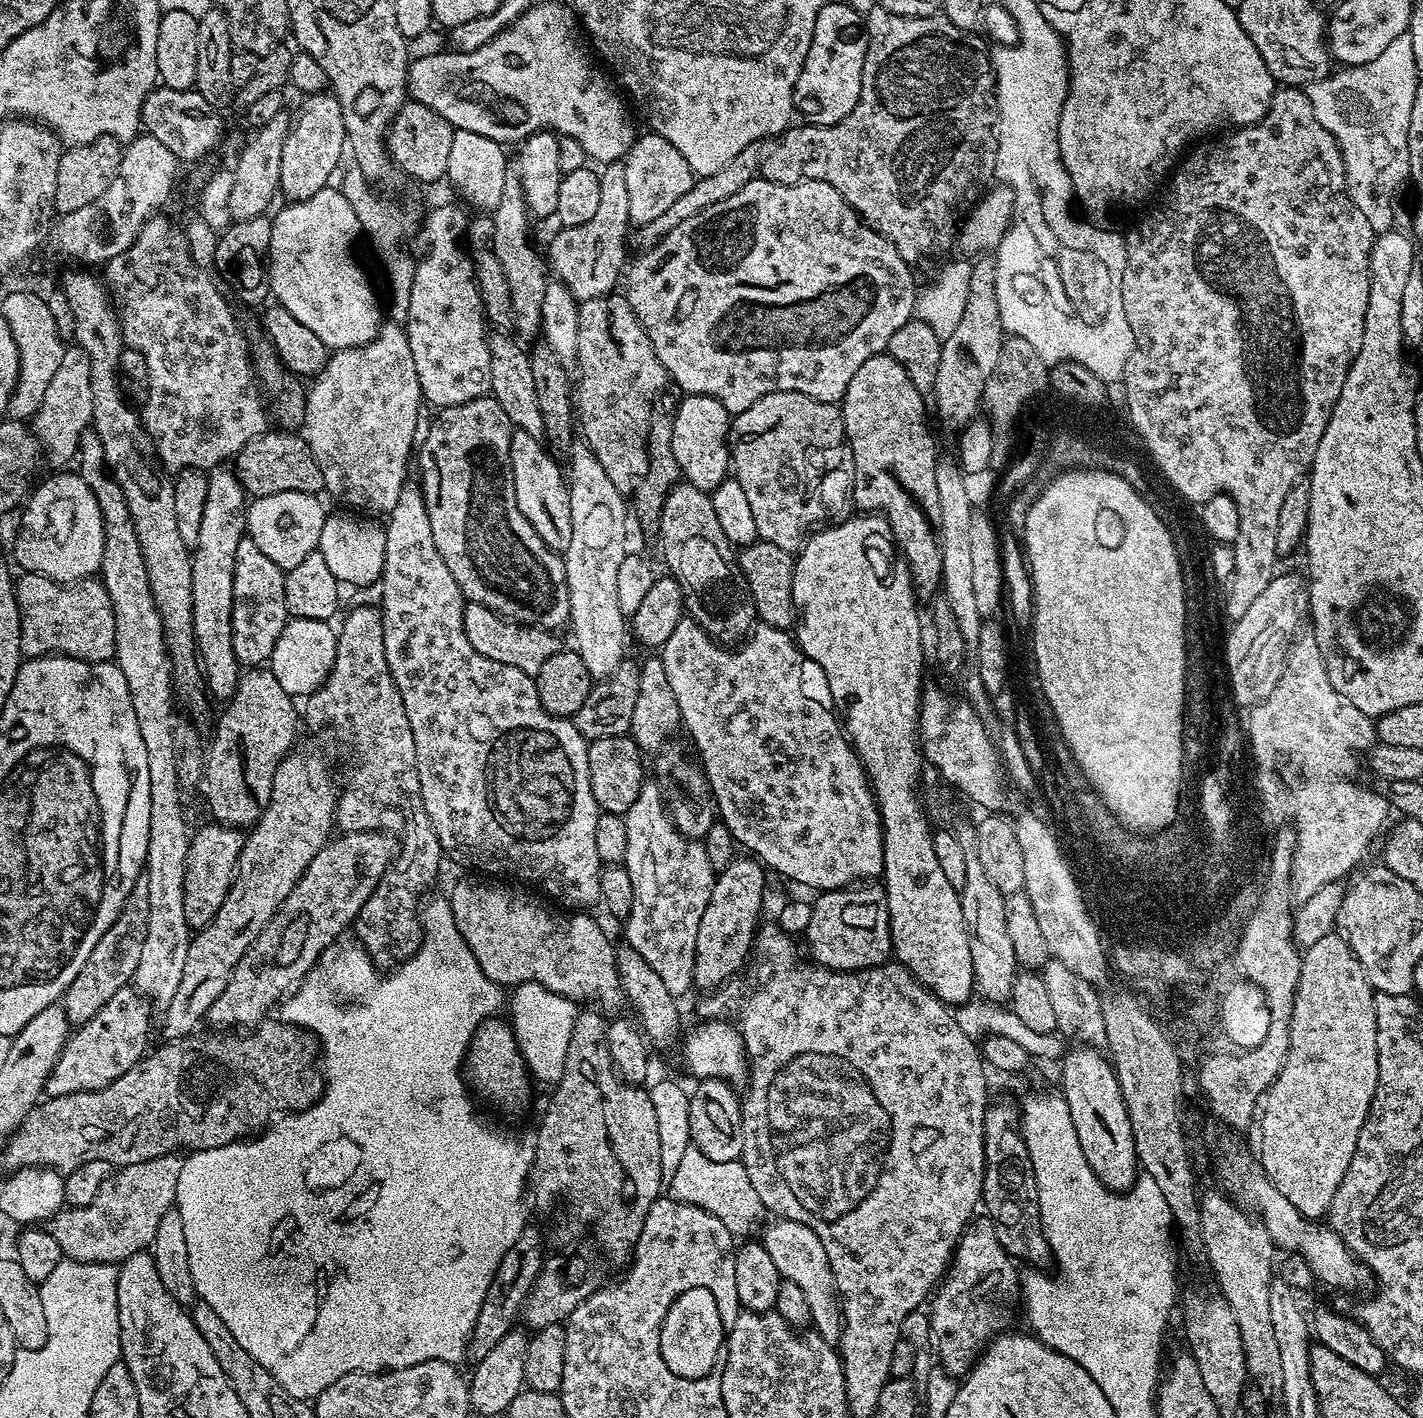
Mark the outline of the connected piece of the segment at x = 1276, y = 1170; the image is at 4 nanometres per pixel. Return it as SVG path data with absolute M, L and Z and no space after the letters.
M1343 935L1318 938L1318 942L1314 942L1314 946L1303 953L1290 1022L1292 1045L1286 1050L1286 1062L1282 1070L1271 1081L1272 1089L1268 1096L1266 1092L1258 1116L1260 1165L1270 1182L1274 1182L1276 1189L1290 1201L1290 1206L1300 1211L1301 1216L1320 1218L1327 1213L1342 1178L1346 1178L1346 1166L1350 1166L1350 1158L1354 1158L1354 1146L1358 1146L1358 1134L1362 1134L1362 1126L1378 1086L1375 1001L1374 989L1366 978L1366 970L1362 970Z

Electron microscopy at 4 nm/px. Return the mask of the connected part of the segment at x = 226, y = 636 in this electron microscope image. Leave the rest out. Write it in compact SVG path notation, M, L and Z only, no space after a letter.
M216 466L208 476L206 510L198 530L198 546L192 552L192 597L196 651L207 691L221 702L232 699L242 675L242 665L234 654L232 603L234 602L234 554L246 535L246 493L235 471Z

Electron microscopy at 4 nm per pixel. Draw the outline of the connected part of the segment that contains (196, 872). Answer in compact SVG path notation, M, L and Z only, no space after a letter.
M211 822L188 841L186 874L184 875L184 910L189 925L203 926L215 916L230 890L244 850L245 833L236 826Z

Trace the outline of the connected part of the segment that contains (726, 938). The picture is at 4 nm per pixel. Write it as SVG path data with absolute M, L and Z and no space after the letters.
M737 858L726 870L719 873L712 881L710 902L706 902L706 911L702 913L702 922L698 922L698 942L694 954L693 985L700 988L720 988L748 960L748 952L753 951L756 930L761 923L760 907L764 904L764 874L765 869L755 858Z

